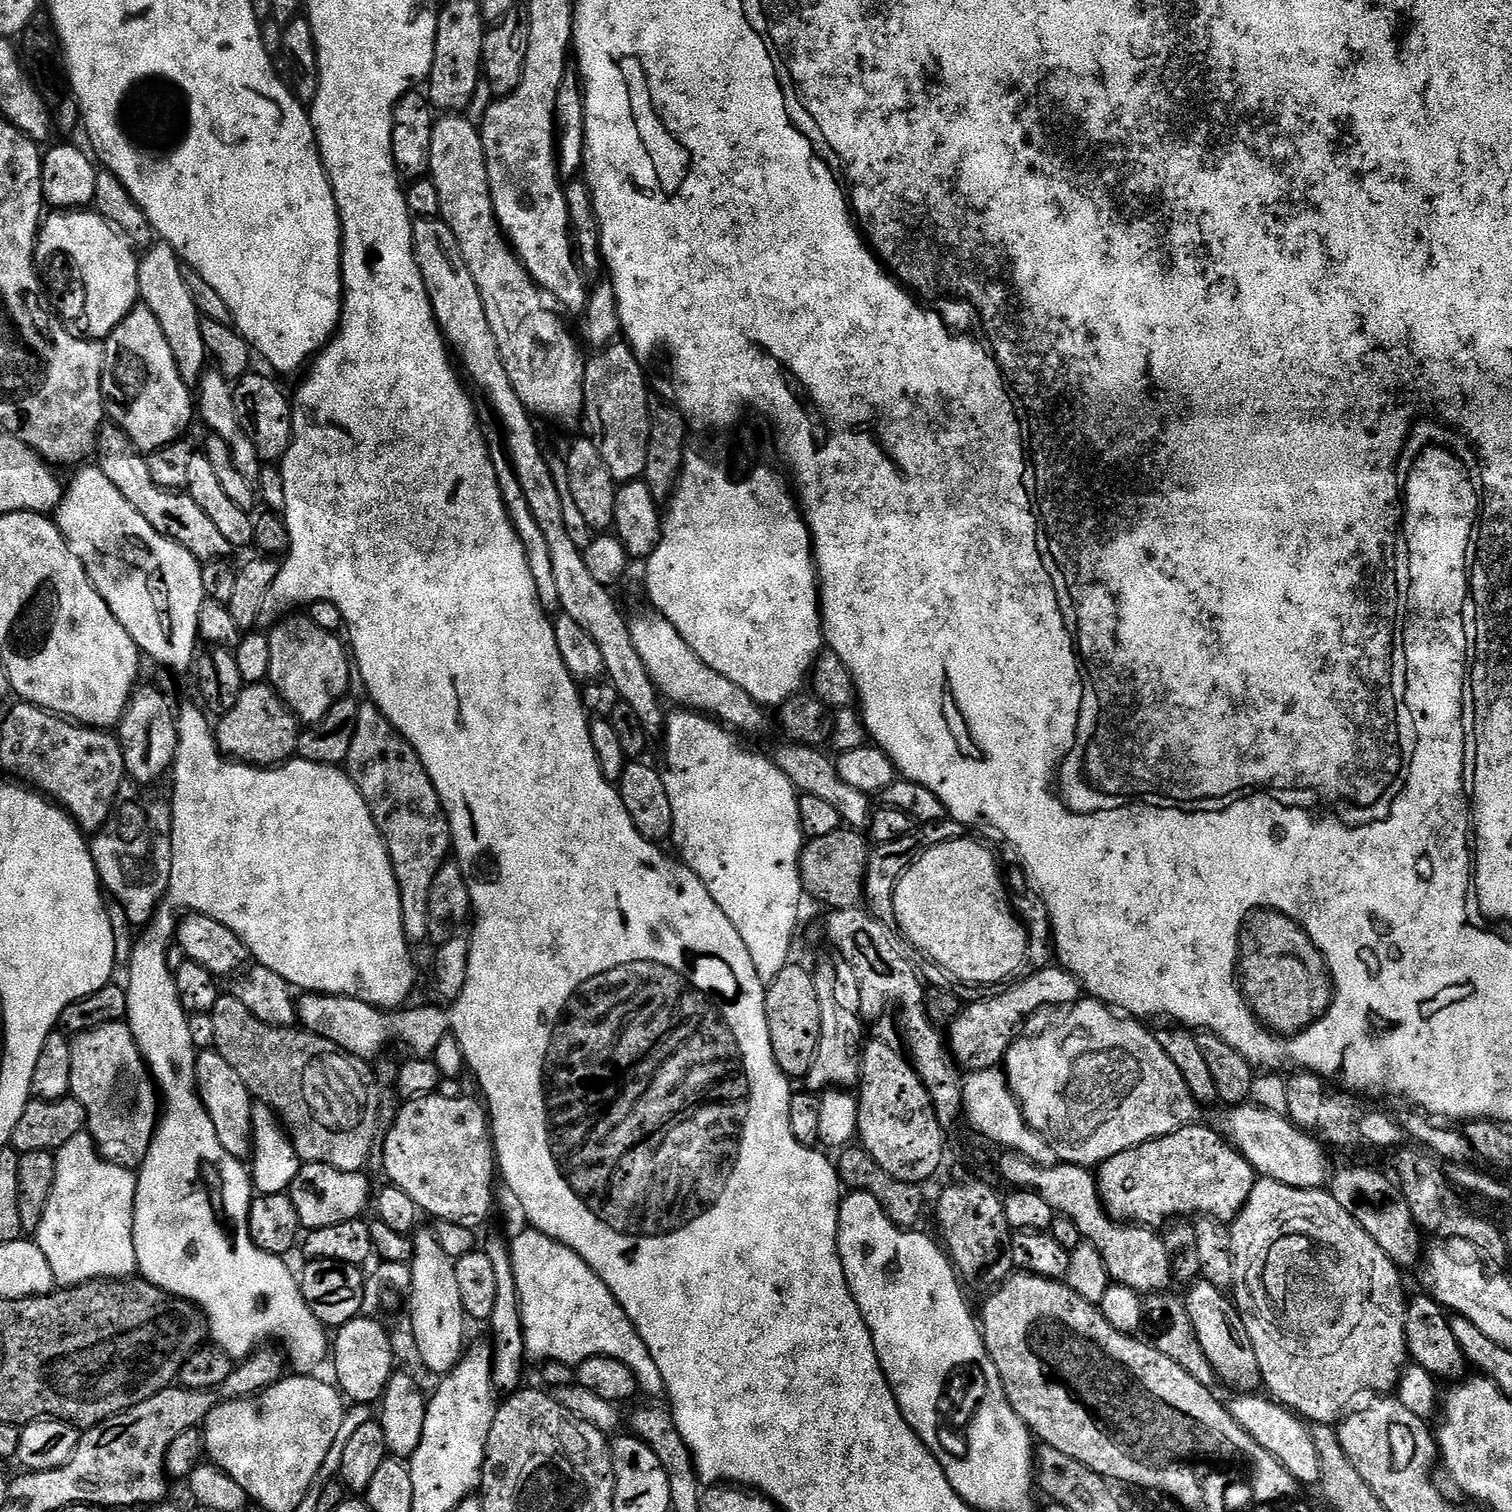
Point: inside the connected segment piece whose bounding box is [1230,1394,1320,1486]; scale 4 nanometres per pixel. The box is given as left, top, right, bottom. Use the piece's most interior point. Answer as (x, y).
(1281, 1432)

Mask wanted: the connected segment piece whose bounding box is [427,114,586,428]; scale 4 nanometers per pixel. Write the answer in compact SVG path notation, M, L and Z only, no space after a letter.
M464 114L441 115L432 125L427 171L434 186L438 186L440 216L450 226L458 242L458 250L462 250L462 258L478 286L478 294L486 310L486 322L490 322L494 342L498 342L498 364L503 375L512 384L518 398L522 398L533 417L540 419L541 416L544 420L553 420L564 428L572 428L576 423L579 425L584 414L586 355L584 356L583 350L580 349L581 341L576 341L571 330L564 325L563 318L559 316L561 313L551 312L544 305L545 293L537 288L500 230L488 186L488 171L484 162L479 127L472 125Z

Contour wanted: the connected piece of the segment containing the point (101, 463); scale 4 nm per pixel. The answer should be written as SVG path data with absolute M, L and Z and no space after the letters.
M105 423L96 438L96 451L94 453L95 463L118 486L122 498L158 530L166 538L178 542L190 552L194 558L201 562L213 560L224 560L234 552L230 542L226 542L225 536L214 526L214 521L207 516L206 510L194 502L194 498L180 492L169 492L166 488L159 488L150 478L145 457L136 451L135 446L130 442L128 435L123 432L117 424Z

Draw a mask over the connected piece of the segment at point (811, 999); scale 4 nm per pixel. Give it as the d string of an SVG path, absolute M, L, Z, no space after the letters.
M789 962L780 973L767 981L764 1009L766 1022L770 1026L770 1046L778 1066L789 1078L807 1076L810 1066L814 1066L822 1034L822 1014L815 975L809 969L807 972L802 965Z

